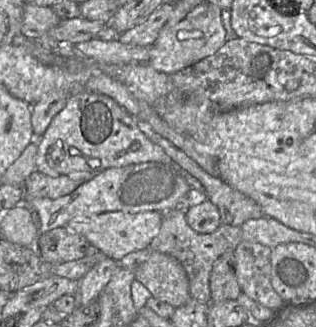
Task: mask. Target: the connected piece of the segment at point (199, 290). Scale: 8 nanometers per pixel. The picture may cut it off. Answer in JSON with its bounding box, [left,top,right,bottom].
[150,208,242,304]

